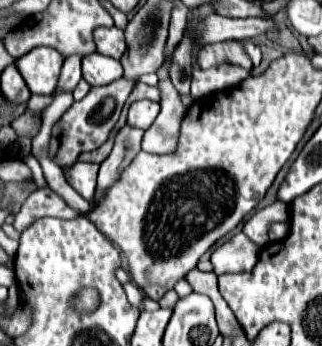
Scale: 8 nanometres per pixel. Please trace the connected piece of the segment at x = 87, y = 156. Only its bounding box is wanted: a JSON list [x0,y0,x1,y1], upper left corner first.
[79,134,113,164]

